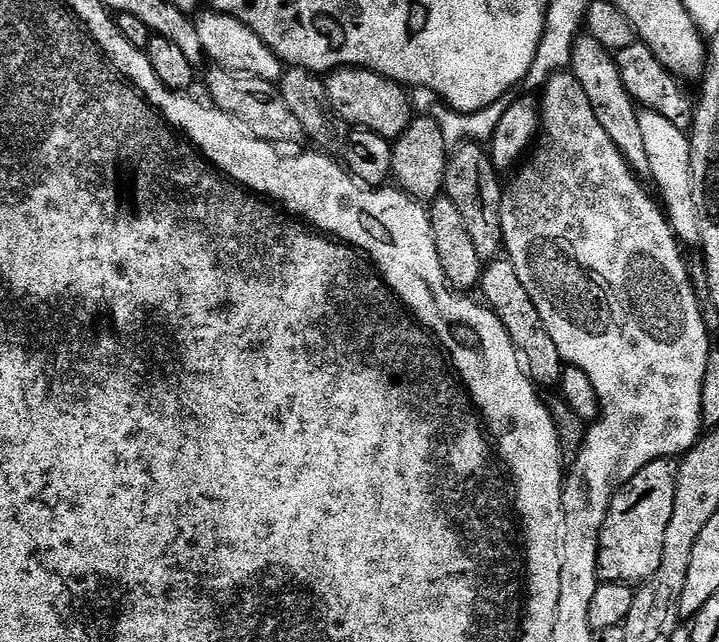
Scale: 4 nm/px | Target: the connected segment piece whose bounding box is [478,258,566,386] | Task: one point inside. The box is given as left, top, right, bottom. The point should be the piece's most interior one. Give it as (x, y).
(507, 298)

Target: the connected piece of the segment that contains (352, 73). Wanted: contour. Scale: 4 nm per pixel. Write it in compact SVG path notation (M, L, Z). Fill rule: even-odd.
M333 68L323 77L323 82L329 108L353 129L364 129L394 142L414 119L409 89L368 68Z

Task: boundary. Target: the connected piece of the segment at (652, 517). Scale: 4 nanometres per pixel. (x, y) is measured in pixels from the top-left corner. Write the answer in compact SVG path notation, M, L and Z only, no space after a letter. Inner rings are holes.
M671 459L650 462L626 481L610 502L606 522L600 531L596 570L601 581L636 586L658 570L666 526L670 526L670 514L674 514L676 470L677 465Z

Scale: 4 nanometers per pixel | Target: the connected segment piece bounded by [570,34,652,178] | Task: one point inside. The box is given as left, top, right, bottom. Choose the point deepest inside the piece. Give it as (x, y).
(594, 65)

